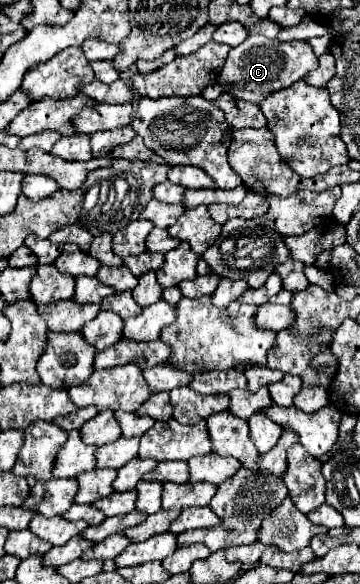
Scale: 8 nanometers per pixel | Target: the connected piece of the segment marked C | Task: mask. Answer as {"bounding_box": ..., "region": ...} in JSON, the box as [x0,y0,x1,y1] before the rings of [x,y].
{"bounding_box":[218,35,318,103],"region":[[[248,35],[244,43],[230,49],[226,63],[218,75],[218,83],[224,87],[224,91],[242,101],[260,103],[270,93],[286,89],[292,83],[304,79],[306,73],[314,71],[316,67],[318,59],[306,41],[282,43],[278,39],[268,39],[264,35]]]}

